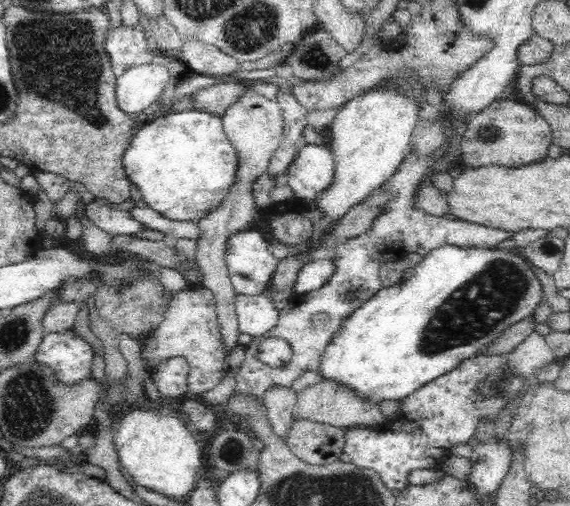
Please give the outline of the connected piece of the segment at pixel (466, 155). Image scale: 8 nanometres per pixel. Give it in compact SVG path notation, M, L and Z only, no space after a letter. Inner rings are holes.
M502 97L470 117L468 128L460 143L460 159L468 167L491 163L519 167L547 158L547 149L552 144L552 137L550 124L539 115L539 111L527 103L518 103L516 100Z

